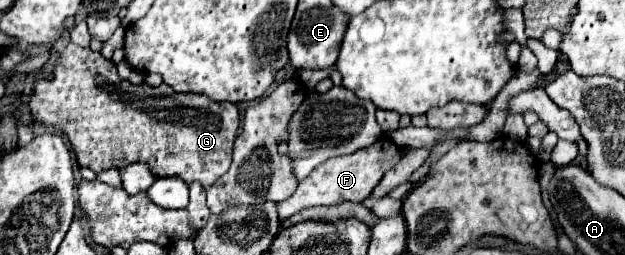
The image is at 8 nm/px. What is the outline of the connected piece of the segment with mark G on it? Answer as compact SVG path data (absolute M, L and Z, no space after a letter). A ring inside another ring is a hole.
M69 44L59 56L53 78L37 80L31 96L33 122L51 126L69 136L69 142L77 154L81 168L101 172L107 168L125 168L133 162L151 166L151 172L159 178L179 176L187 184L199 182L205 190L215 184L231 166L233 142L239 130L239 112L231 102L213 102L203 94L179 94L167 84L151 88L147 84L133 86L127 80L119 80L117 66L107 62L99 52Z

